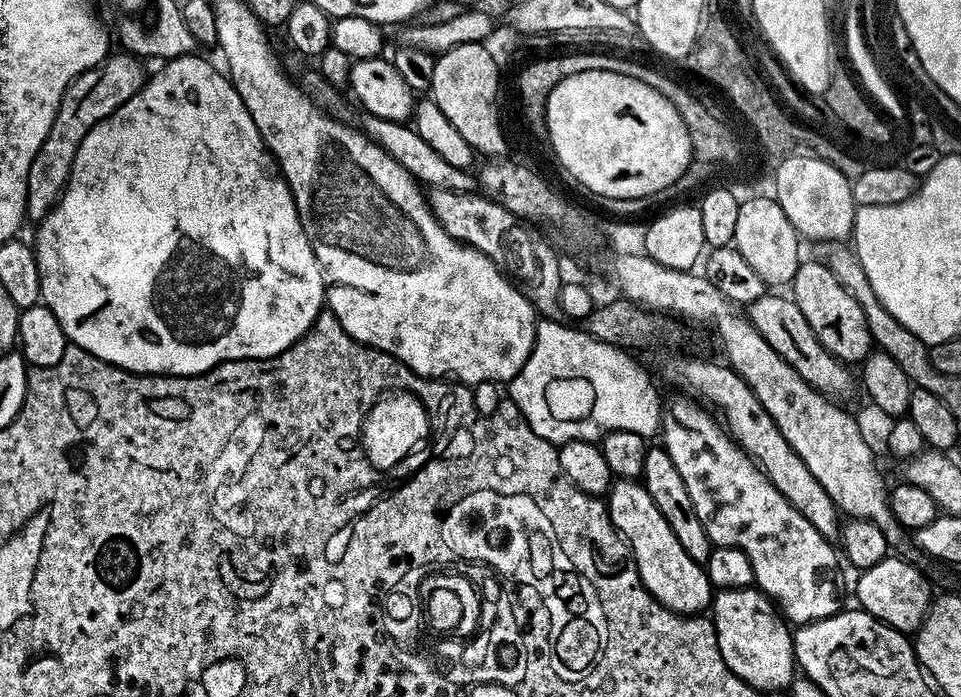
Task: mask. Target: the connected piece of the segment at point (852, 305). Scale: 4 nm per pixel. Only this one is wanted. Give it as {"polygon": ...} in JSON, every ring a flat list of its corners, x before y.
{"polygon":[[805,259,798,266,790,285,790,296,802,310,802,315,810,324,810,329,817,335,818,342,844,364,859,365,869,352,873,351,874,343,867,328,866,315,863,314,862,306,819,259]]}

